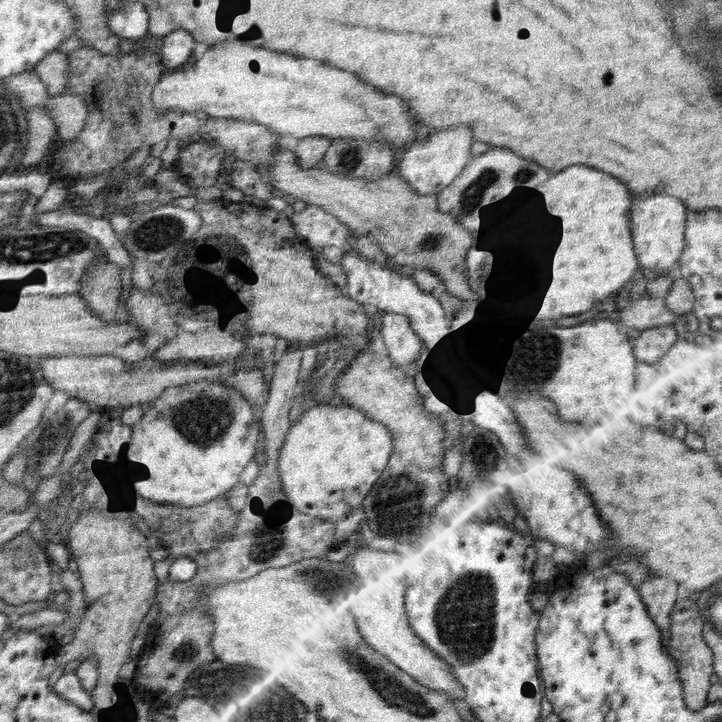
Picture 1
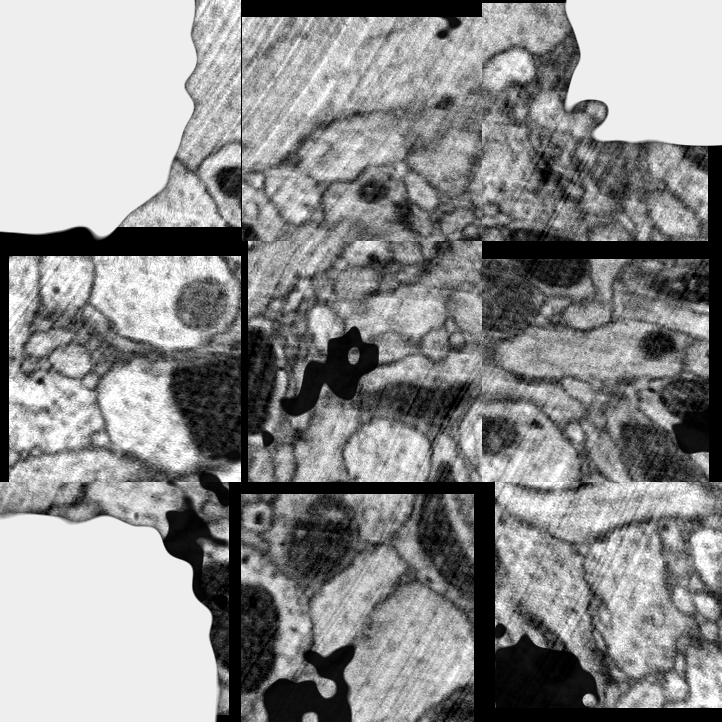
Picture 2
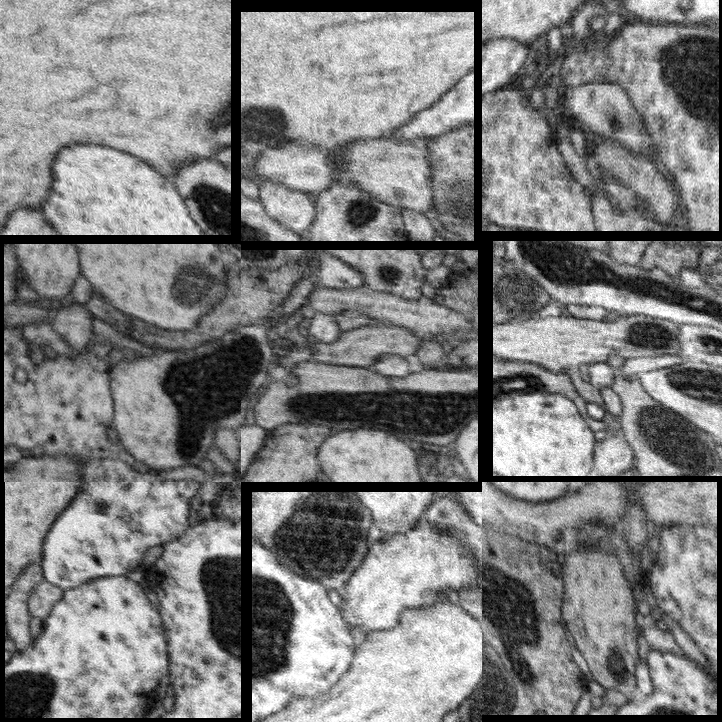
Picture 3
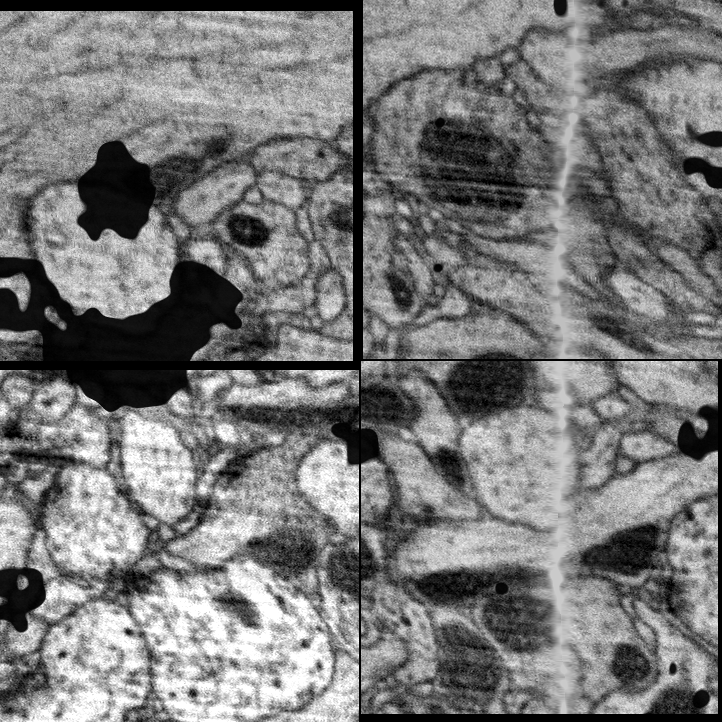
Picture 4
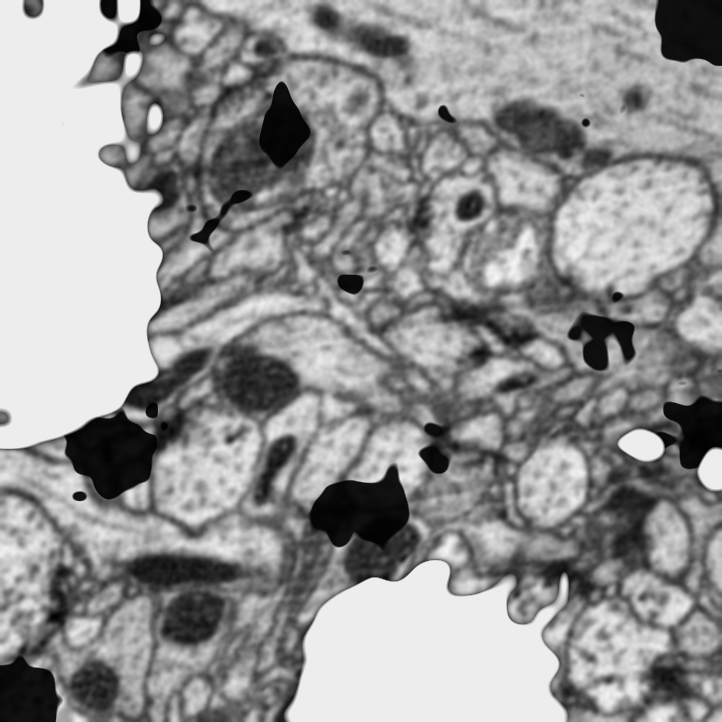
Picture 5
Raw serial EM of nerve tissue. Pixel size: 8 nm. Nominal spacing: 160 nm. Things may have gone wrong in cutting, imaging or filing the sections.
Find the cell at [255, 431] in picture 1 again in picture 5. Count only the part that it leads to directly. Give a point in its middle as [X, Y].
[207, 458]

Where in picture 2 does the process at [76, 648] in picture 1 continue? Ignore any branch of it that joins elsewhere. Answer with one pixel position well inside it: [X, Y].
[632, 609]

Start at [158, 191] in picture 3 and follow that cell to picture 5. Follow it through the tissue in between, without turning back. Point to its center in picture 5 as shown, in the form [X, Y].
[616, 231]

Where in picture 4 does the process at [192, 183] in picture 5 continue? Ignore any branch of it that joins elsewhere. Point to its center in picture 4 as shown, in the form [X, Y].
[529, 256]

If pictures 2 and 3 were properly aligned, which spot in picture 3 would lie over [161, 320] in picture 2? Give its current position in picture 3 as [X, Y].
[159, 298]

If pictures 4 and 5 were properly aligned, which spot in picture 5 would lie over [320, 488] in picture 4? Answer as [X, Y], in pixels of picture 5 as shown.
[408, 463]

